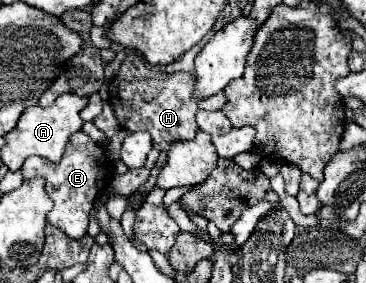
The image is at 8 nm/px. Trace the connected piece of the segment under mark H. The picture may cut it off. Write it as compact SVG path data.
M131 54L119 74L109 84L109 90L113 90L113 110L119 120L119 124L125 130L137 132L149 132L153 138L153 146L159 150L169 150L173 140L193 140L197 134L197 122L195 114L203 108L207 110L221 110L225 106L225 92L211 96L209 100L193 100L193 84L195 74L177 72L177 74L159 74L151 72L149 78L139 78L139 66L143 66L143 58L137 54Z

